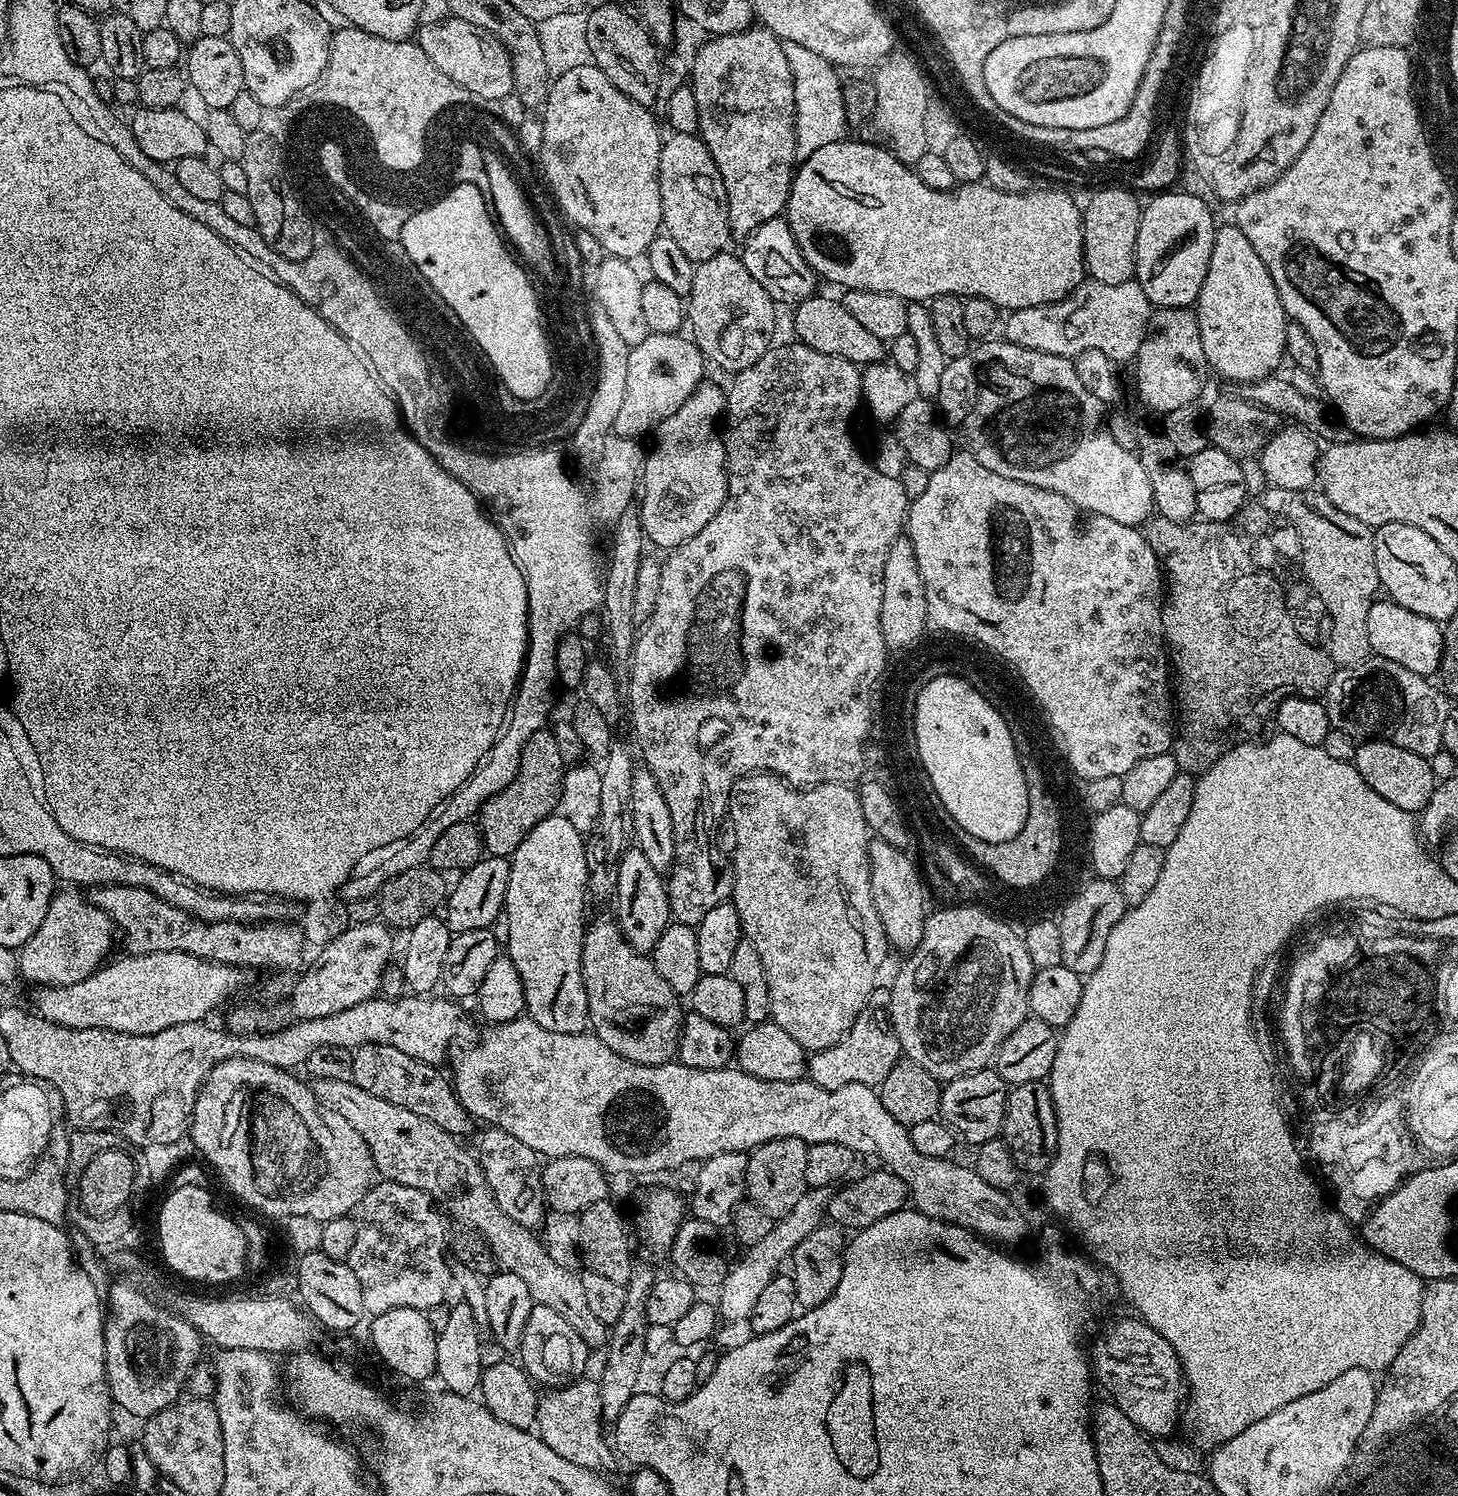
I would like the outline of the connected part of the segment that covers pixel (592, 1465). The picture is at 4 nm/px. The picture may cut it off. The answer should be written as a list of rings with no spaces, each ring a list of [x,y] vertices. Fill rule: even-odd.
[[[590,1376],[579,1377],[566,1384],[561,1388],[551,1389],[545,1391],[545,1396],[542,1395],[537,1401],[536,1410],[536,1433],[540,1440],[546,1442],[546,1446],[550,1450],[554,1450],[556,1454],[566,1458],[567,1461],[574,1462],[575,1465],[592,1471],[604,1470],[610,1462],[610,1454],[612,1455],[611,1445],[602,1439],[602,1426],[604,1426],[604,1419],[601,1414],[601,1392],[599,1383]]]

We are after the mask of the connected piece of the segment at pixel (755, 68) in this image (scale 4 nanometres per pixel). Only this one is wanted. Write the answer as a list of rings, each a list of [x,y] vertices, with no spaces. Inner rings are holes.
[[[753,26],[744,32],[735,32],[725,36],[712,36],[696,52],[696,57],[690,60],[690,87],[694,90],[694,98],[698,101],[698,118],[700,119],[701,140],[710,150],[710,158],[714,158],[714,166],[718,166],[718,174],[722,174],[722,182],[726,186],[726,198],[728,199],[728,221],[733,237],[746,238],[751,232],[755,232],[762,222],[770,222],[770,218],[781,215],[788,207],[788,190],[792,187],[794,165],[797,163],[795,152],[795,86],[790,65],[786,62],[786,53],[780,45],[779,38],[769,28]]]

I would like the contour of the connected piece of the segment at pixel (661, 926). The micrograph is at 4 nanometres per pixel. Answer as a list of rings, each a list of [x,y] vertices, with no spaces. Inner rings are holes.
[[[635,846],[628,848],[618,866],[617,888],[614,893],[616,913],[614,919],[619,924],[622,934],[634,946],[634,950],[645,954],[651,953],[654,942],[662,938],[662,930],[666,930],[672,920],[672,911],[668,905],[668,889],[665,877],[642,854],[642,850]]]

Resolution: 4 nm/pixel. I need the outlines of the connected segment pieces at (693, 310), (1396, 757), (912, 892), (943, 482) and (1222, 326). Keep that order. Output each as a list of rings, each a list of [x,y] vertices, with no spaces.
[[[728,250],[719,252],[714,258],[706,258],[706,262],[696,265],[694,286],[686,297],[686,320],[689,325],[692,323],[691,339],[700,347],[705,361],[712,363],[713,360],[722,371],[735,374],[746,370],[746,366],[754,366],[754,362],[773,347],[778,305],[766,290],[762,290],[762,286],[758,286],[758,278],[746,270],[743,259],[730,253]]]
[[[1365,740],[1355,746],[1356,769],[1370,790],[1382,794],[1386,802],[1394,802],[1398,810],[1419,814],[1427,806],[1438,783],[1436,772],[1432,769],[1433,761],[1429,757],[1414,754],[1414,750],[1406,750],[1402,746],[1394,746],[1388,740]]]
[[[879,838],[868,841],[868,861],[870,862],[870,886],[874,898],[874,910],[884,927],[884,937],[893,949],[911,950],[922,942],[924,923],[930,915],[928,892],[917,861],[903,848],[896,848],[890,842]]]
[[[971,450],[953,451],[946,466],[932,473],[930,482],[923,494],[911,501],[908,506],[906,535],[914,546],[914,558],[918,558],[918,570],[922,570],[922,582],[926,590],[926,606],[931,631],[946,636],[948,651],[936,652],[929,662],[932,664],[948,664],[954,670],[949,676],[962,677],[968,683],[979,687],[980,693],[998,707],[998,700],[1018,698],[1022,704],[1030,698],[1040,697],[1048,709],[1049,716],[1055,721],[1060,732],[1068,740],[1068,751],[1071,752],[1072,763],[1084,776],[1098,778],[1114,778],[1124,776],[1142,758],[1154,758],[1154,754],[1171,752],[1174,737],[1178,731],[1174,719],[1174,684],[1170,679],[1170,653],[1164,643],[1164,627],[1162,614],[1166,599],[1166,580],[1162,575],[1162,560],[1154,554],[1147,535],[1139,527],[1122,526],[1122,522],[1114,522],[1114,518],[1106,518],[1102,514],[1081,512],[1062,494],[1054,494],[1054,490],[1042,490],[1038,486],[1030,486],[1026,482],[1018,482],[1014,478],[1002,478],[1002,474],[994,474],[994,470],[986,470],[982,462]]]
[[[1235,222],[1221,223],[1216,230],[1214,250],[1210,250],[1210,266],[1206,270],[1206,282],[1202,282],[1202,290],[1194,305],[1198,330],[1202,334],[1202,350],[1206,350],[1209,369],[1228,380],[1237,380],[1240,386],[1253,384],[1273,375],[1280,363],[1285,363],[1286,326],[1290,323],[1282,298],[1278,294],[1278,286],[1274,286],[1274,278],[1270,278],[1270,270],[1266,270],[1266,262],[1258,258],[1254,246],[1242,234]]]

